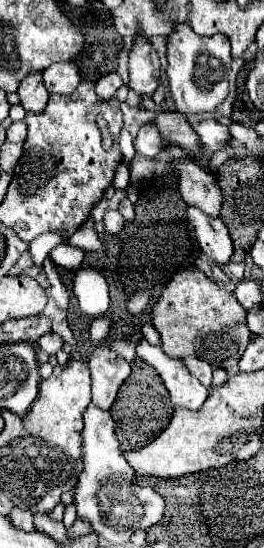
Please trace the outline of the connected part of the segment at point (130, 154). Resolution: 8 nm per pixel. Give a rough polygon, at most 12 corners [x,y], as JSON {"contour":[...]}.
{"contour":[[125,128],[119,145],[123,161],[130,162],[136,152],[133,139]]}

